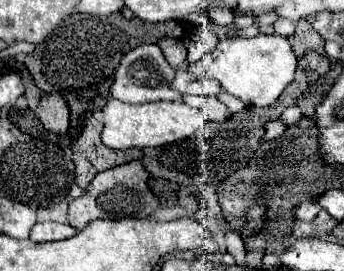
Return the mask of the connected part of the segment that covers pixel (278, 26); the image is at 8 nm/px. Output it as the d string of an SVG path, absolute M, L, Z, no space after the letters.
M277 19L275 21L275 33L283 35L283 37L289 37L295 33L295 23L289 21L289 19Z

